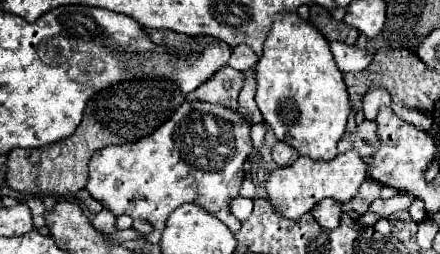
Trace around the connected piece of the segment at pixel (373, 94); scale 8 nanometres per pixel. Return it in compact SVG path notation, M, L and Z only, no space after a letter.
M370 88L370 90L364 94L364 104L362 104L364 116L370 118L370 120L374 120L376 114L378 114L378 108L380 108L382 104L386 104L386 106L392 104L392 98L390 98L388 90L384 90L384 88Z

